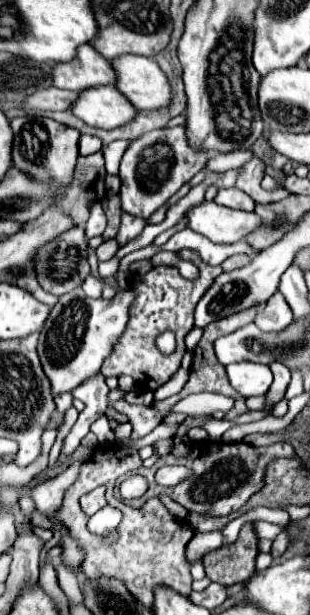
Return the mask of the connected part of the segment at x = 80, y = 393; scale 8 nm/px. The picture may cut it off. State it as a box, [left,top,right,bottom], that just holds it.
[60,374,109,460]

